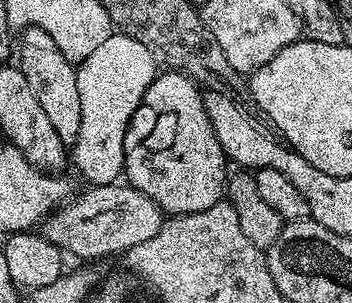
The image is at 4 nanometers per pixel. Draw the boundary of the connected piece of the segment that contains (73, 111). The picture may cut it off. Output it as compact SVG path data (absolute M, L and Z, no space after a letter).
M26 28L21 36L21 61L19 67L23 78L31 85L35 93L35 99L43 111L47 113L47 119L51 126L55 126L55 134L67 146L71 146L77 140L79 134L79 86L77 85L77 68L74 61L67 59L59 46L55 46L55 40L49 34L38 28Z

